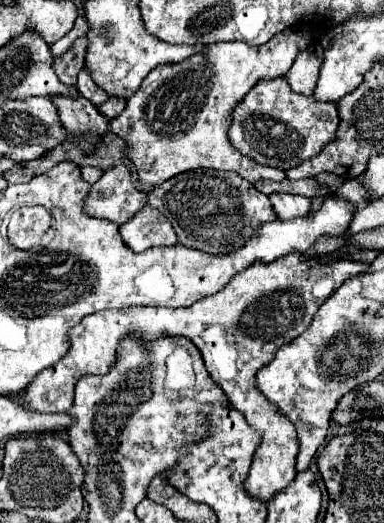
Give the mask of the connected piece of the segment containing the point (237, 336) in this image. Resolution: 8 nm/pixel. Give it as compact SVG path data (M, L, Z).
M293 253L273 263L253 263L235 275L219 293L203 297L191 307L131 307L125 311L97 311L71 329L69 353L49 369L43 369L27 387L27 405L39 413L69 411L77 381L85 375L105 375L117 359L119 341L129 333L141 333L147 341L153 341L157 335L183 335L199 347L211 379L219 383L229 397L229 403L261 433L261 445L253 455L245 487L255 499L269 501L295 479L299 441L295 425L257 389L255 375L261 367L275 359L281 345L291 343L311 325L315 311L343 285L343 281L365 273L367 267L367 263L351 259L333 259L333 263L325 263L321 257L315 261L315 257Z

